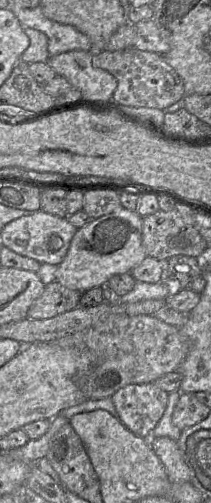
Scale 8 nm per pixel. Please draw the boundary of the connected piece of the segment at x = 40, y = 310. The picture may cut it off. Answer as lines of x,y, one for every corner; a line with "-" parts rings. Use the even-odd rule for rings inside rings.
56,280
45,285
42,295
27,312
29,319
49,319
79,306
82,292
63,286

